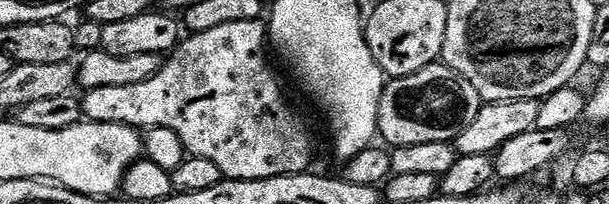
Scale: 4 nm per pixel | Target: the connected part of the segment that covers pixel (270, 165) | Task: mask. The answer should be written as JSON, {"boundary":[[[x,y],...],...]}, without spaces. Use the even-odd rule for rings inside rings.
{"boundary":[[[262,19],[252,21],[232,21],[229,25],[220,25],[217,29],[208,29],[208,33],[190,33],[179,42],[173,51],[169,52],[168,58],[163,62],[160,70],[148,81],[136,81],[136,85],[108,85],[100,89],[89,89],[82,99],[82,109],[85,118],[91,123],[124,123],[135,129],[147,127],[163,127],[172,129],[180,137],[182,144],[186,146],[187,152],[196,157],[204,157],[208,161],[216,161],[220,173],[226,179],[237,179],[238,181],[260,181],[268,177],[280,177],[281,175],[300,175],[311,170],[310,162],[314,159],[314,143],[310,140],[310,131],[302,124],[302,119],[290,108],[270,63],[266,60],[266,47],[268,51],[268,27]]]}

